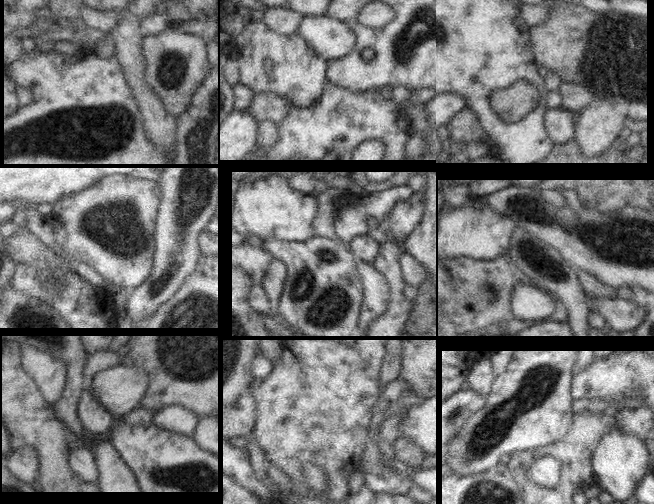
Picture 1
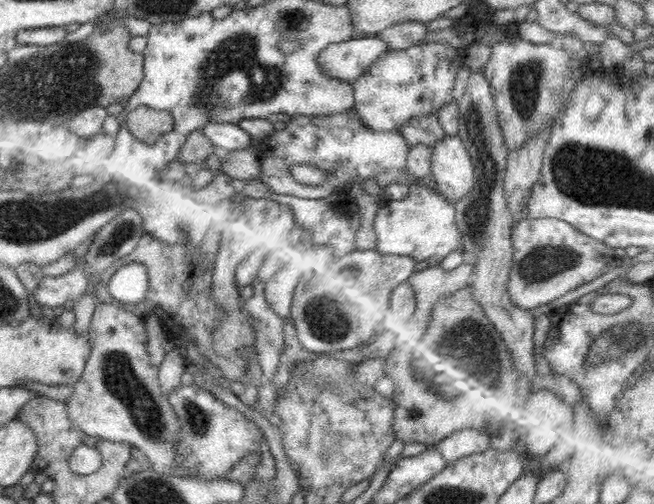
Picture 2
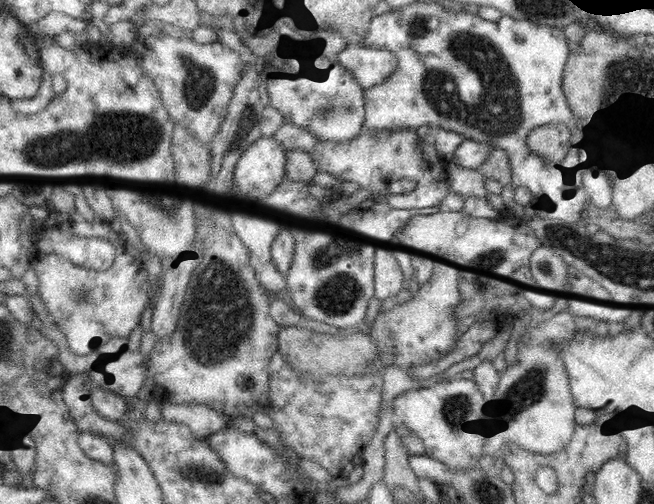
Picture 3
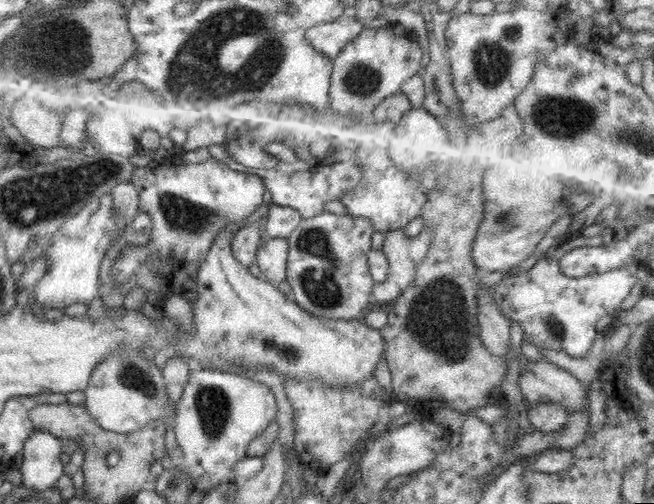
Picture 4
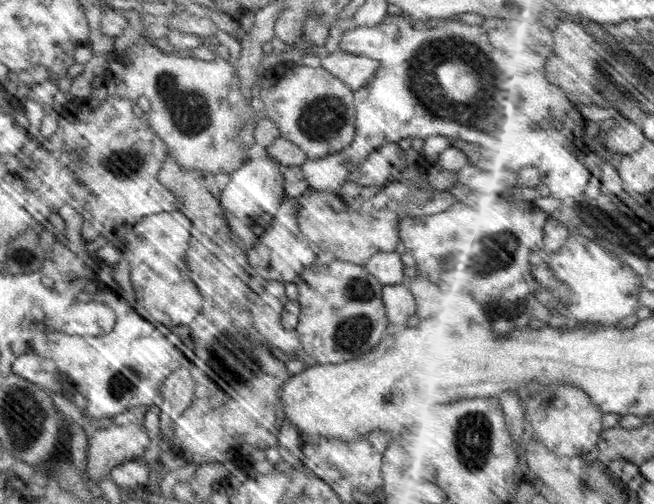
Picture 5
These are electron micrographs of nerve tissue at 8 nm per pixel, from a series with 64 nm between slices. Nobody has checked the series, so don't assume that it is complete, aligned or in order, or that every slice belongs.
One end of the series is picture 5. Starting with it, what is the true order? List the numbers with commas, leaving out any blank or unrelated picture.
5, 4, 3, 2, 1

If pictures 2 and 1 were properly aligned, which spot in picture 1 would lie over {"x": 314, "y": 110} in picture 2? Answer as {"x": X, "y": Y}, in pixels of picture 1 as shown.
{"x": 359, "y": 85}

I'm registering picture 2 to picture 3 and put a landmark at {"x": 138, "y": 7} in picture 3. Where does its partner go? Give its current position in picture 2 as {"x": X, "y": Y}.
{"x": 598, "y": 21}

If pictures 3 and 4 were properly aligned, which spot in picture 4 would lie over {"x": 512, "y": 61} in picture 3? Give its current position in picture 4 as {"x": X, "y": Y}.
{"x": 186, "y": 34}

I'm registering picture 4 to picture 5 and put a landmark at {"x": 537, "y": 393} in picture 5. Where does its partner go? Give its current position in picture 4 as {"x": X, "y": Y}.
{"x": 147, "y": 371}

